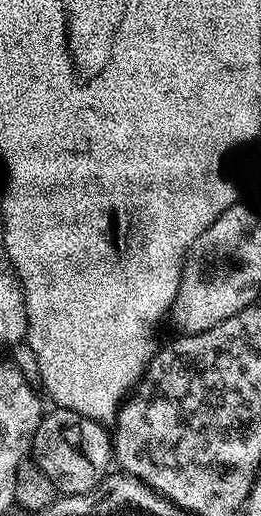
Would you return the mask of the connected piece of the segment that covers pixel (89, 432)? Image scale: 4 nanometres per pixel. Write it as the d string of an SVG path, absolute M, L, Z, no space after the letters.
M53 408L41 419L33 437L32 461L47 475L51 484L65 496L86 494L96 488L110 473L111 434L102 423L91 420L79 412Z

